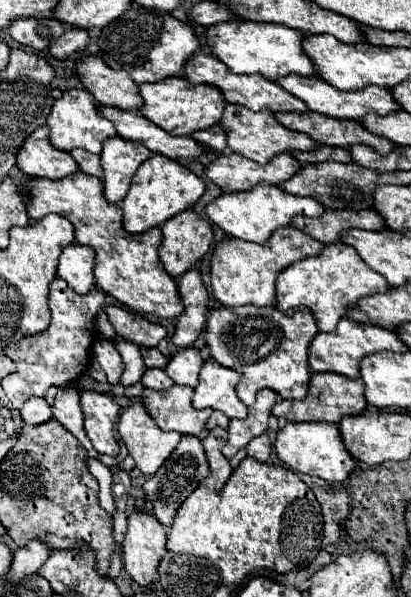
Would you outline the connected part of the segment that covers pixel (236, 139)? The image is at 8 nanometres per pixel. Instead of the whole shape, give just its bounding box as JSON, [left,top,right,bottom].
[220,104,318,164]

